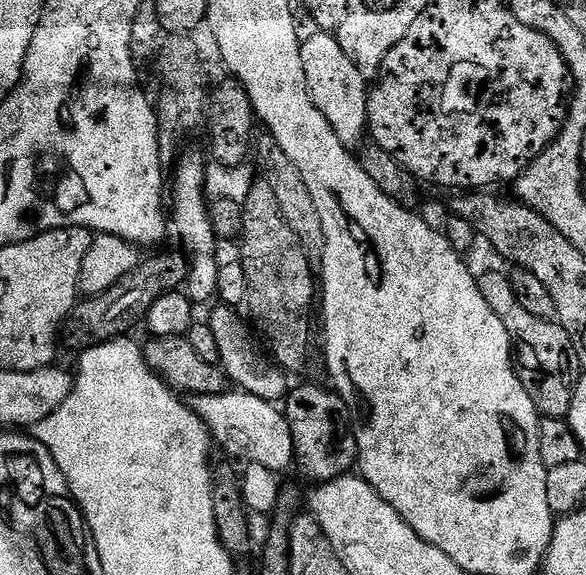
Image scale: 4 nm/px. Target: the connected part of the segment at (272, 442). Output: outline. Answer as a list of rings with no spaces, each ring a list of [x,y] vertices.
[[[229,389],[221,395],[197,395],[190,406],[204,422],[209,432],[228,455],[245,459],[245,464],[257,463],[266,469],[283,473],[294,463],[294,441],[290,437],[290,425],[283,410],[275,403],[267,403],[247,391]]]

